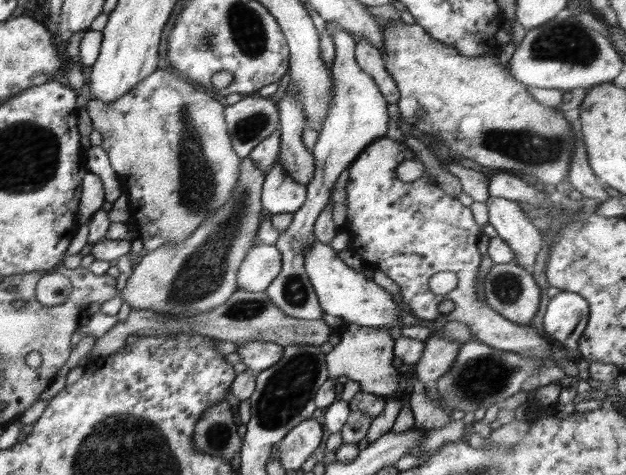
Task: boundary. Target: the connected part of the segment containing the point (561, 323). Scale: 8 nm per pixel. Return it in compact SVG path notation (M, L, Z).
M562 291L550 299L542 318L546 334L560 343L574 361L582 359L578 341L587 327L588 319L588 301L582 295L568 291Z

